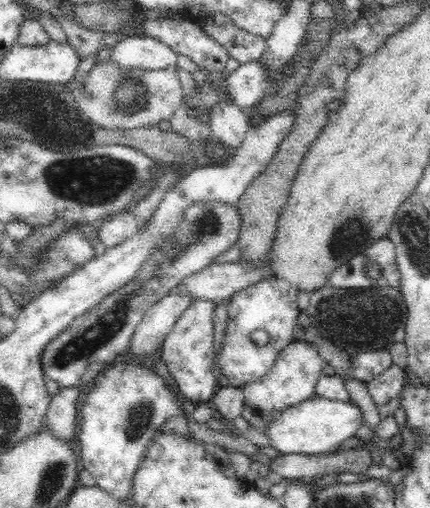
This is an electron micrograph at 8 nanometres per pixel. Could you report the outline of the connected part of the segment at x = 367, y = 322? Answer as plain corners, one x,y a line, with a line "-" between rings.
374,284
364,289
338,289
330,285
309,293
306,314
312,319
312,328
336,348
354,357
358,353
387,350
392,343
404,343
408,310
398,289

